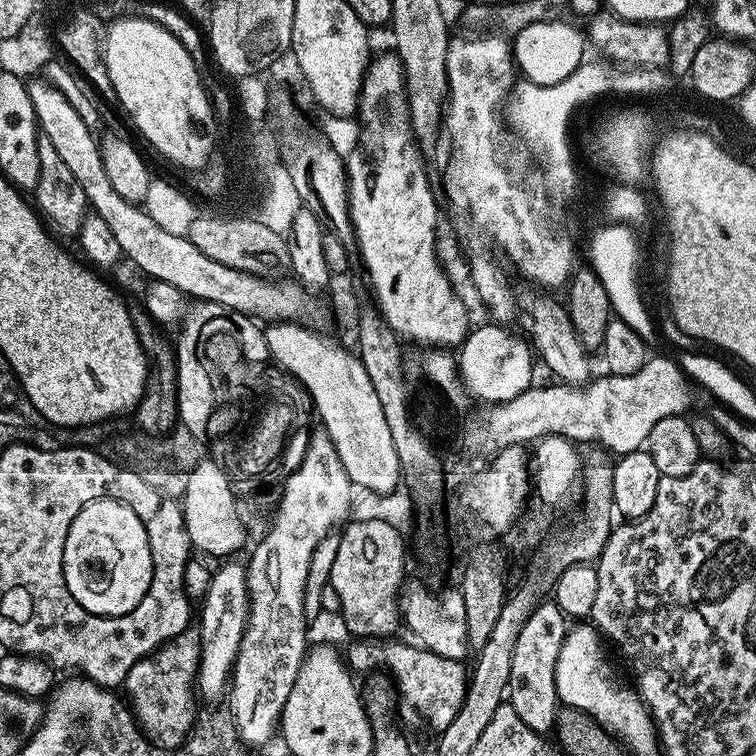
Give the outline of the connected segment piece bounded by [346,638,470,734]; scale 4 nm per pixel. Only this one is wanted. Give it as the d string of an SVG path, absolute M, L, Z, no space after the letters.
M368 638L363 642L356 642L349 650L348 656L346 652L347 663L357 673L368 672L371 668L385 668L396 679L394 692L398 697L399 719L404 719L408 724L416 724L421 720L433 728L433 733L444 732L446 726L454 722L454 714L458 714L464 701L464 692L468 689L470 676L466 668L464 672L465 665L459 660L442 658L423 646L417 646L415 643L403 644L396 639Z

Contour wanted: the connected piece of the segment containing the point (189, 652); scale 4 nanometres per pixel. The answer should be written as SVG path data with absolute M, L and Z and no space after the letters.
M191 624L163 647L134 662L134 666L130 666L130 674L126 674L122 688L123 691L128 691L127 703L136 717L140 731L155 747L171 752L177 750L196 721L195 680L200 656L200 630L197 625Z

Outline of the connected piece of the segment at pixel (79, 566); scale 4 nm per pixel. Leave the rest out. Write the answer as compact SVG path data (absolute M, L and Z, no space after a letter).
M104 496L101 500L88 500L86 506L74 514L70 530L66 534L66 546L62 550L62 570L66 578L66 590L74 594L74 602L90 614L100 616L118 616L130 614L146 590L150 590L152 581L152 551L146 534L146 526L130 506Z

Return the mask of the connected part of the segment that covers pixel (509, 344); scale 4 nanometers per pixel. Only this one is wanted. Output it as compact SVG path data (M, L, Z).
M487 322L481 328L473 327L463 344L458 348L458 367L460 369L460 381L464 383L464 388L468 391L469 397L478 399L485 405L501 404L510 398L518 398L527 388L533 387L532 380L532 358L534 352L529 341L523 335L515 336L514 333L500 322Z

